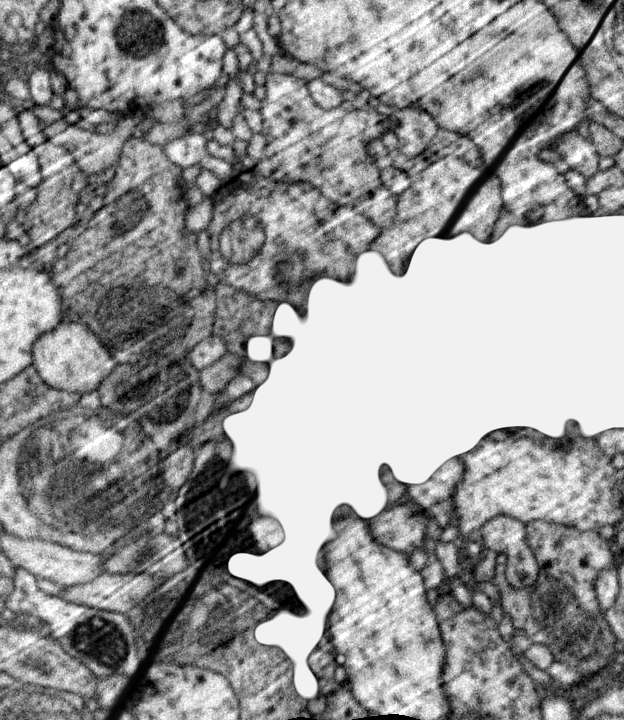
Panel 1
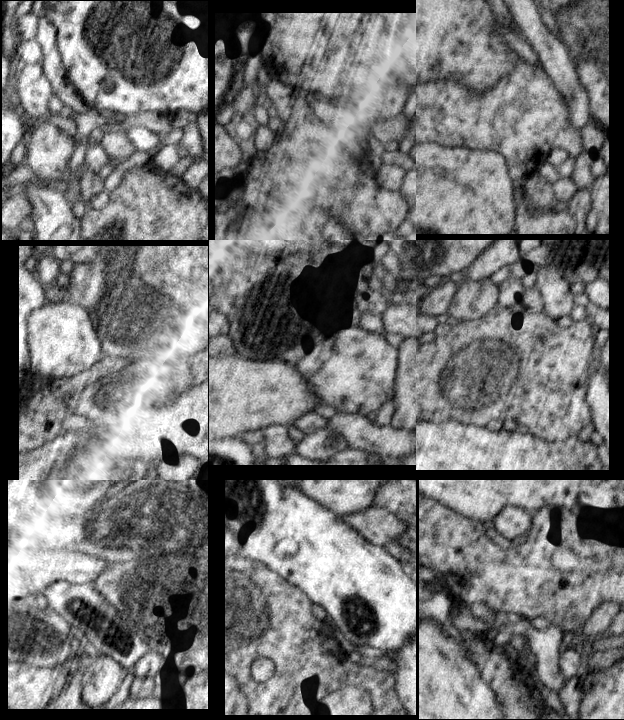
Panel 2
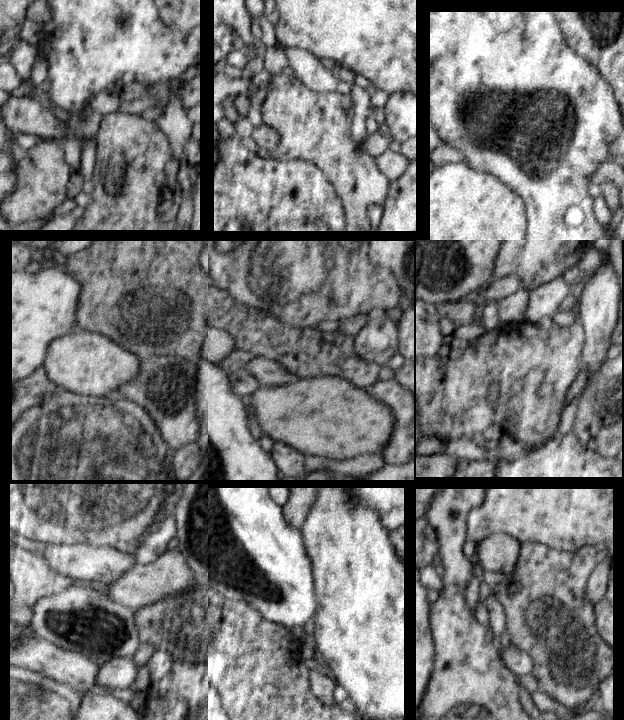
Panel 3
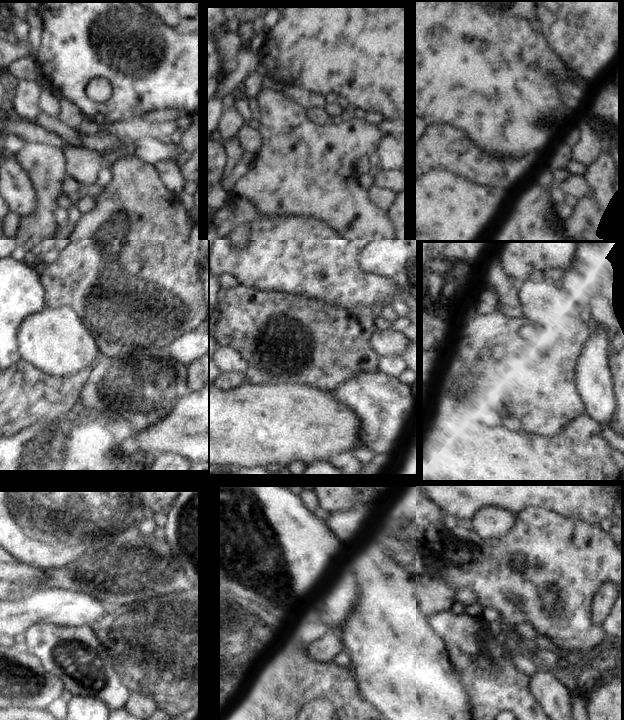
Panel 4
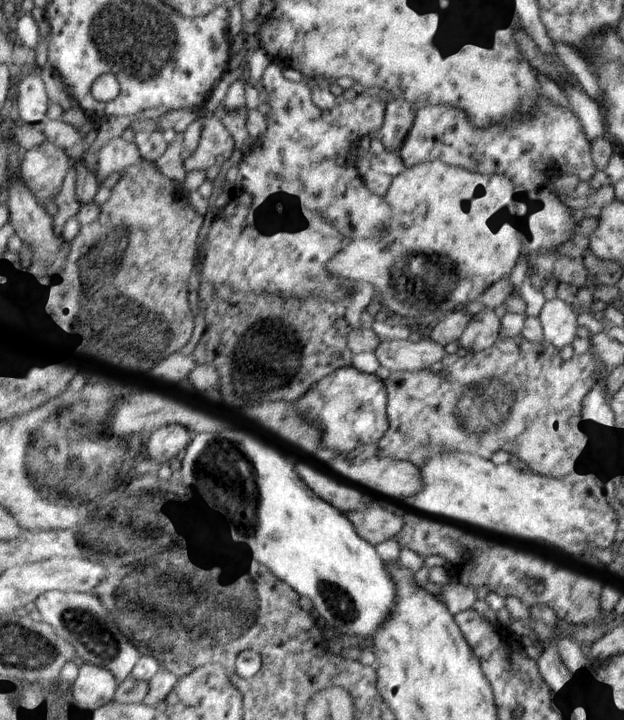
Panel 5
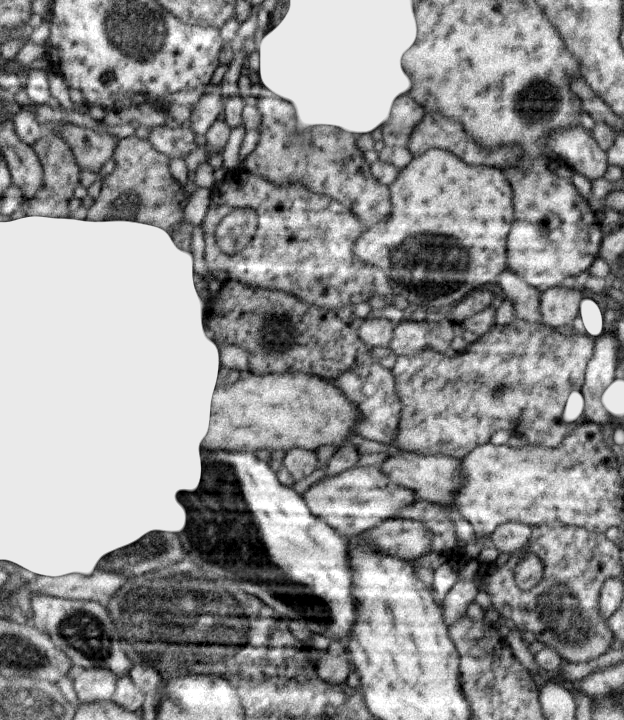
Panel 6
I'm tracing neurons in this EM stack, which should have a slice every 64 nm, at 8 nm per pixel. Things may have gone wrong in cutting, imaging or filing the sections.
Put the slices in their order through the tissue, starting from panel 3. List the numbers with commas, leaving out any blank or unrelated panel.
3, 1, 6, 4, 5, 2

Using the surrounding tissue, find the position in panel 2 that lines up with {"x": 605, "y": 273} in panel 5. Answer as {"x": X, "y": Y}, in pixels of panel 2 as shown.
{"x": 599, "y": 244}

